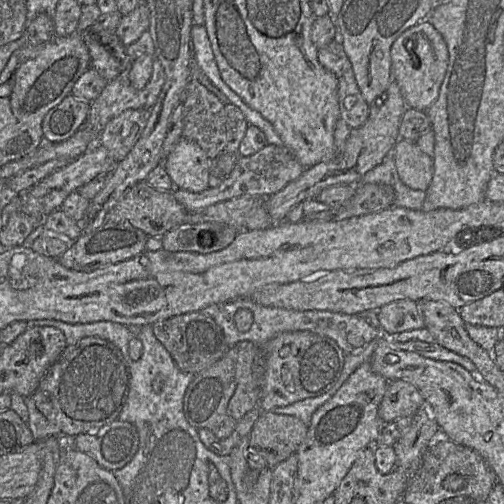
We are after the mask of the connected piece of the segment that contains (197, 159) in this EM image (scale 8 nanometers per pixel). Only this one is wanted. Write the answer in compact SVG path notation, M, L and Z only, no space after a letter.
M181 138L163 165L175 188L201 192L209 187L210 158L194 141Z

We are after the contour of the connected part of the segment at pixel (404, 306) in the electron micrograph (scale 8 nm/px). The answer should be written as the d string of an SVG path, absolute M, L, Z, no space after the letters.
M405 299L382 306L378 311L379 329L387 336L425 327L418 302Z

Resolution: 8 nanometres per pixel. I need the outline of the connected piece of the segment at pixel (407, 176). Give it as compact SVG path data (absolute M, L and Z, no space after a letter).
M402 138L398 139L392 151L400 180L411 189L426 191L433 177L433 158L425 154L414 141Z

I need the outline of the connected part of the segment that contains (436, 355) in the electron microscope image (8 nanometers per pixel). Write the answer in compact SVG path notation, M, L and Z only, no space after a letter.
M389 338L389 345L394 350L411 351L418 353L425 358L436 361L456 363L464 367L469 372L477 370L476 366L471 360L448 350L435 342L427 343L419 340L411 340L401 343L399 341L393 340L393 338Z

